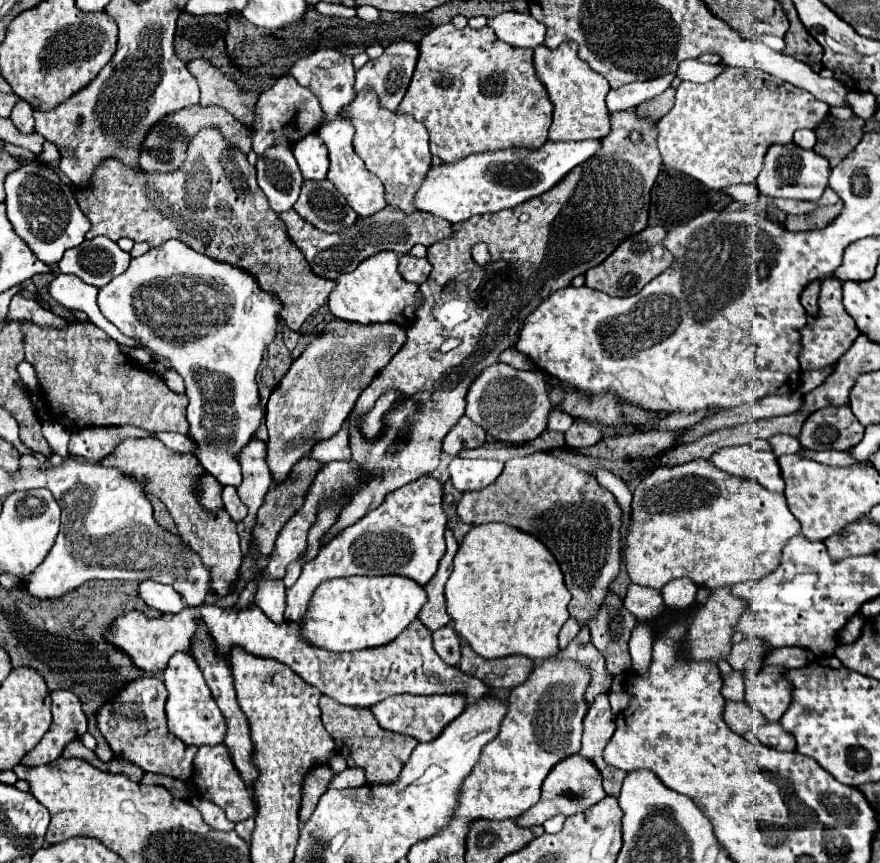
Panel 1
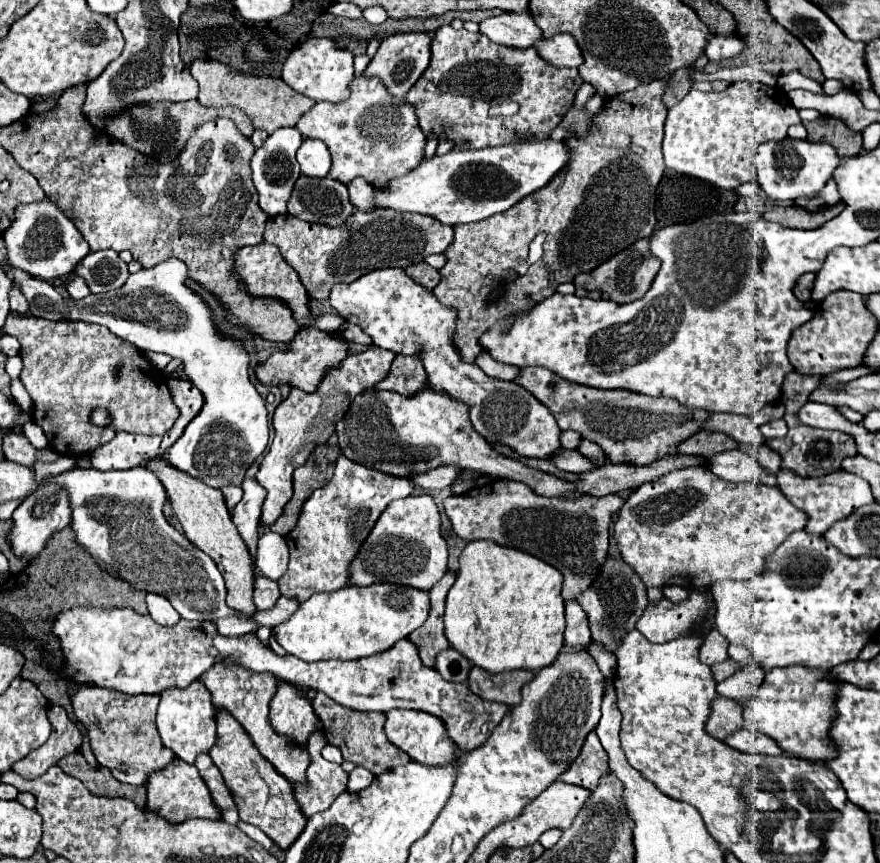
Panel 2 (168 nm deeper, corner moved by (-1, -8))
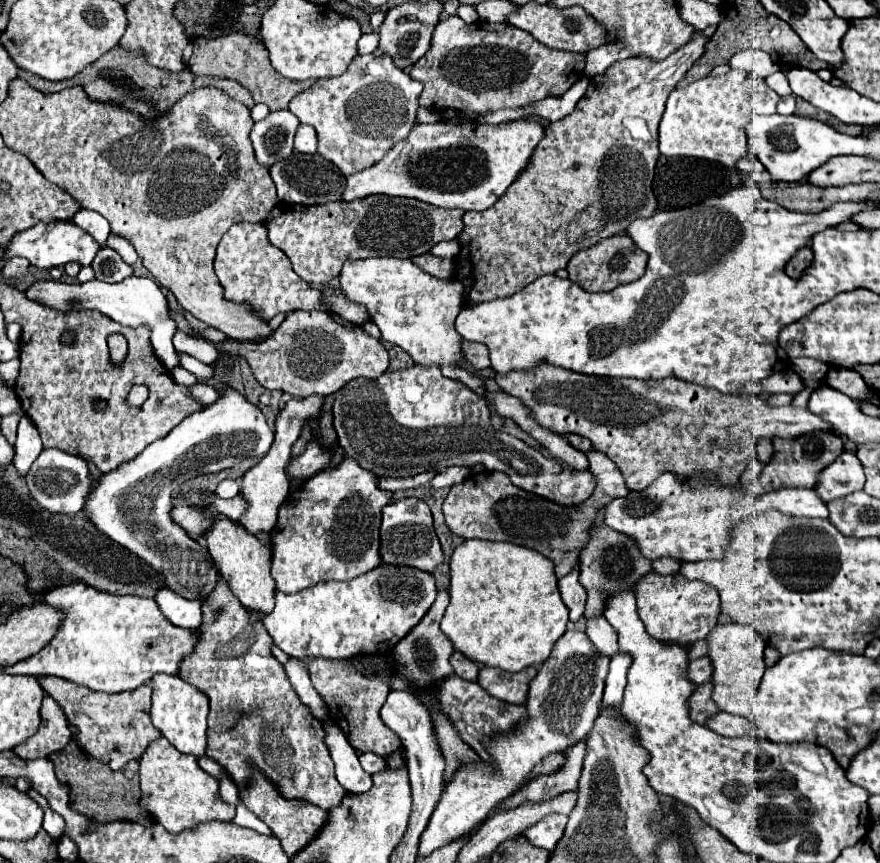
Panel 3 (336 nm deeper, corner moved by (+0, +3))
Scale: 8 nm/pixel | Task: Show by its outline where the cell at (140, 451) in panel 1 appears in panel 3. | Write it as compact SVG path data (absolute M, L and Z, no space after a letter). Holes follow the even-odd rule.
M217 514L213 518L213 524L209 530L205 530L203 538L207 542L209 554L213 556L219 568L219 574L229 584L229 590L233 592L233 596L249 610L257 610L261 614L267 614L269 610L273 610L275 582L269 574L269 550L263 548L263 544L251 532L243 530L241 524L229 520L223 514Z

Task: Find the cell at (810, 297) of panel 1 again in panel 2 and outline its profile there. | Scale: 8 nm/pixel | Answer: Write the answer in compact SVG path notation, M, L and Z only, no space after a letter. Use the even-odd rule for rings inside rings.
M806 273L804 277L800 277L794 285L794 295L804 301L804 303L810 303L810 295L812 295L812 287L814 287L814 273Z

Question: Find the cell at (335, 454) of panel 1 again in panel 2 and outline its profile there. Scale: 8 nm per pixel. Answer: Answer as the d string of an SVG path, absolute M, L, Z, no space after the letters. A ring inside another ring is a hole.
M344 455L336 461L330 483L316 489L302 507L296 527L286 535L290 547L290 563L278 579L280 593L288 599L304 603L318 591L336 591L348 587L348 567L360 551L362 543L376 525L380 513L394 499L404 499L414 491L410 477L392 477L358 465Z

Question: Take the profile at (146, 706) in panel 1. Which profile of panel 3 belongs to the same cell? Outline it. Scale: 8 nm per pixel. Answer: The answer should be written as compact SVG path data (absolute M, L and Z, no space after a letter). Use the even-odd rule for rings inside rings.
M45 676L39 680L43 690L59 702L71 724L79 728L77 744L97 760L109 764L111 770L121 770L127 762L139 760L153 740L161 738L161 732L149 720L151 686L139 686L137 690L107 694L95 692L57 676Z

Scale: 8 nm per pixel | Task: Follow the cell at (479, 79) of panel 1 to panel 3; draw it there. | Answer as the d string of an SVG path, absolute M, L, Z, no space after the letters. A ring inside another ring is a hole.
M457 16L443 18L433 32L433 42L429 52L411 66L411 78L423 82L423 92L419 96L419 106L431 110L457 110L461 114L485 114L493 110L505 108L527 108L535 102L545 100L547 96L561 96L565 94L581 76L583 76L585 56L575 52L563 52L545 48L545 44L537 42L529 32L515 28L511 24L467 24Z

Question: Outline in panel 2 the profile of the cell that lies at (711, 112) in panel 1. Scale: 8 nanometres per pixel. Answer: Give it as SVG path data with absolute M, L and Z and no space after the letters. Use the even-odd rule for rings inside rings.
M738 81L720 93L692 89L680 103L668 109L662 141L664 161L676 173L698 177L722 189L736 189L756 177L752 157L758 145L768 139L784 139L786 129L794 123L800 123L798 111L780 87L770 89Z

